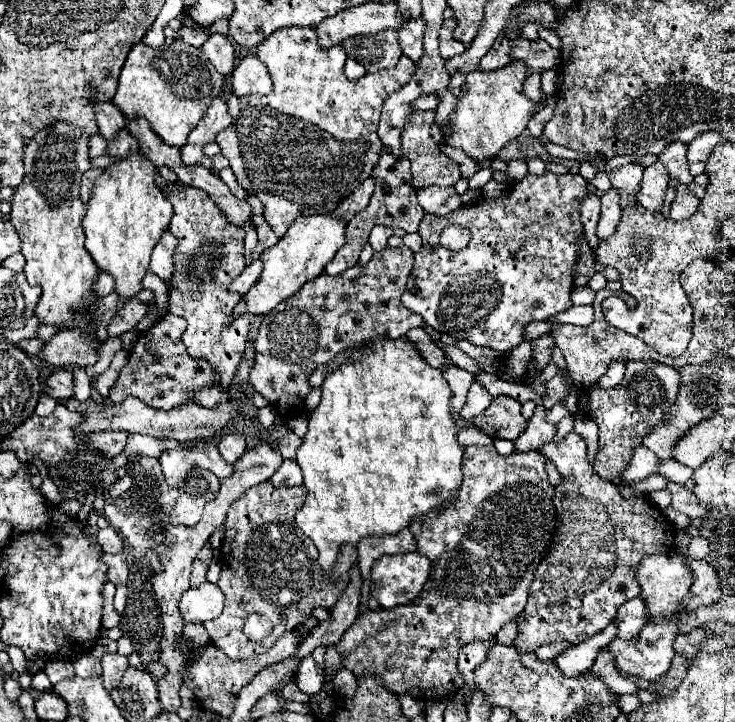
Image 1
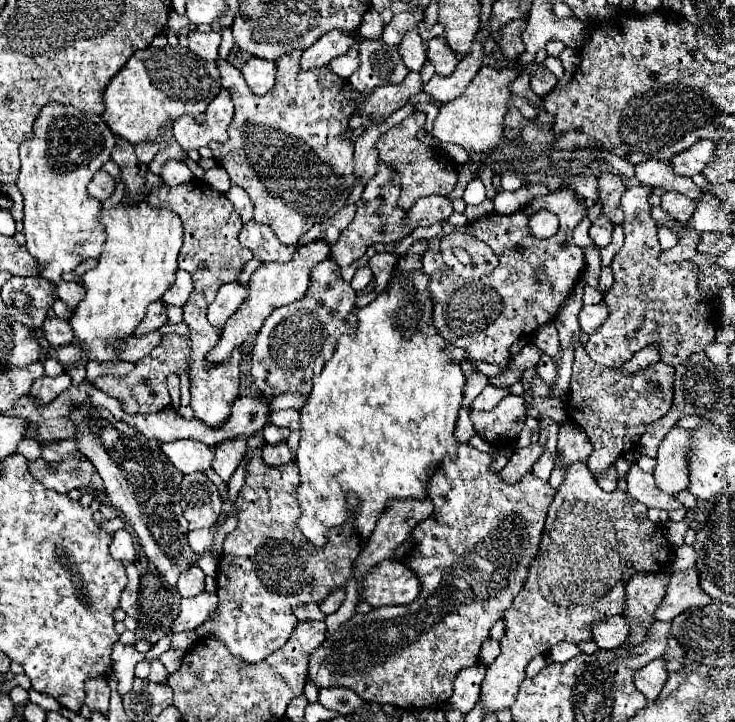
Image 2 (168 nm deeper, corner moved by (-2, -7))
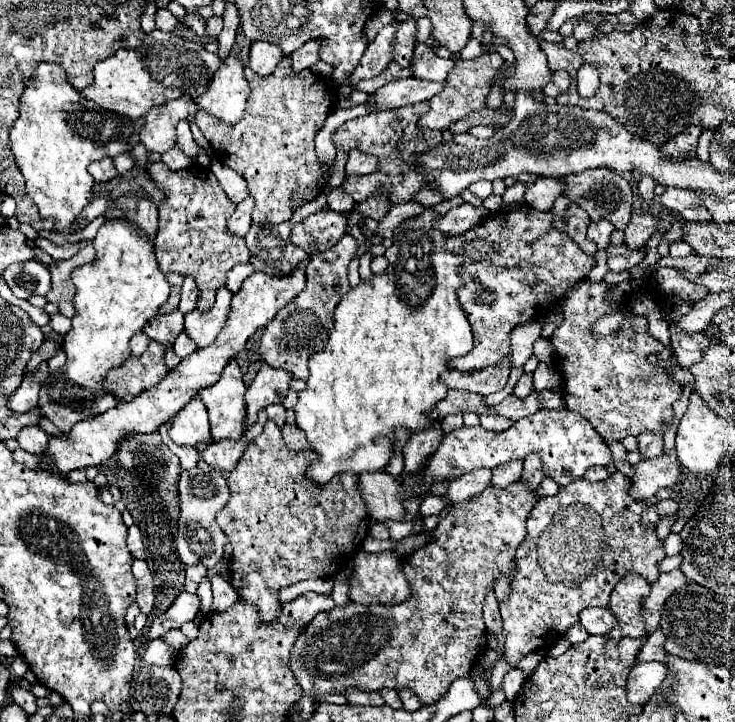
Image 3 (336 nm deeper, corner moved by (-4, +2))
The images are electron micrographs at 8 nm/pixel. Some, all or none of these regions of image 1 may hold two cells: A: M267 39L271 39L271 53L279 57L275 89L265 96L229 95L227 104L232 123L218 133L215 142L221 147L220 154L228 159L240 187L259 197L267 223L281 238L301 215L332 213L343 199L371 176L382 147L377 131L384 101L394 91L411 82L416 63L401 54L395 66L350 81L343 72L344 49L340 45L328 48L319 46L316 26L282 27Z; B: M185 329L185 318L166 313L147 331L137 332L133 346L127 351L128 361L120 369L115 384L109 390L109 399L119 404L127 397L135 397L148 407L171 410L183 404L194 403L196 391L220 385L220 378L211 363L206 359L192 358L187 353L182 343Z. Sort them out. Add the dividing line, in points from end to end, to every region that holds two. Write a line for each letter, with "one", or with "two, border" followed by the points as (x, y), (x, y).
A: one
B: one

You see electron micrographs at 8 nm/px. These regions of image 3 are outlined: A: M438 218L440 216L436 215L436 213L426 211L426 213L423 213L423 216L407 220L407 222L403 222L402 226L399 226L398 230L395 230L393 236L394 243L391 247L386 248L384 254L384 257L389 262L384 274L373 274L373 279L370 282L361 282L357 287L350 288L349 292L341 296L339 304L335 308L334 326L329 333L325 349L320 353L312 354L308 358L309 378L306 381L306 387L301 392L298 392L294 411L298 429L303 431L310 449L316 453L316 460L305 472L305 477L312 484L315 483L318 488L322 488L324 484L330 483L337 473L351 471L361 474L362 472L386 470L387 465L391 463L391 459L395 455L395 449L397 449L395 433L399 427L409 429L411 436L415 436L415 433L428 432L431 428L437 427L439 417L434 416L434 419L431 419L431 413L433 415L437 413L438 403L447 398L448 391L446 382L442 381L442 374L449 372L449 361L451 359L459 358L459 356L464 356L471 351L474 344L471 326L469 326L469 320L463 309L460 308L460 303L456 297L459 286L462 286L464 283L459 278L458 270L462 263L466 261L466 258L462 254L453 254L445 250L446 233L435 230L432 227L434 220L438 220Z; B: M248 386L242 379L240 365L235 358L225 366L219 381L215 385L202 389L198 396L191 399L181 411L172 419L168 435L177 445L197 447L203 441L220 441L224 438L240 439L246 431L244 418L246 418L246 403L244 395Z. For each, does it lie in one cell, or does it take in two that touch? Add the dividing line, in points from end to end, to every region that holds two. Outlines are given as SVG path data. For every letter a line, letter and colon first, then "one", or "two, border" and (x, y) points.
A: one
B: two, border (198, 396), (197, 398), (206, 409), (210, 435), (214, 440)

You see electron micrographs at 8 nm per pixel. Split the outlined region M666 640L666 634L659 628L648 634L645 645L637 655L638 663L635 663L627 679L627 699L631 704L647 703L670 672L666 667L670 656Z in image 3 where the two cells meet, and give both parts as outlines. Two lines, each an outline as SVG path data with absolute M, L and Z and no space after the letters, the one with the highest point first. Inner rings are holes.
M659 628L653 631L653 633L648 634L645 645L639 651L639 655L637 655L638 662L656 661L666 664L670 656L666 650L666 640L666 634Z
M656 661L635 663L627 679L627 699L631 704L644 705L661 687L668 675L666 664Z

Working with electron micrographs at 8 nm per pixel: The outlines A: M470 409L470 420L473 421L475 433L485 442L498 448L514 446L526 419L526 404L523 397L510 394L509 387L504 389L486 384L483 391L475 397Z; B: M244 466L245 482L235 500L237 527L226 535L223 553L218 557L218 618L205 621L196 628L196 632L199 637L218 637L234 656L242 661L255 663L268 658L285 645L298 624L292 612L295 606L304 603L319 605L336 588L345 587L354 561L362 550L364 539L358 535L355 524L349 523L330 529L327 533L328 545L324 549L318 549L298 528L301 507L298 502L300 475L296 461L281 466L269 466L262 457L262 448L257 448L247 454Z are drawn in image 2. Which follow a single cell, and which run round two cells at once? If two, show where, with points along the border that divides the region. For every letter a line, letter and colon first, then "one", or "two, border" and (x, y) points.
A: two, border (509, 394), (504, 396), (491, 409), (471, 409)
B: one

